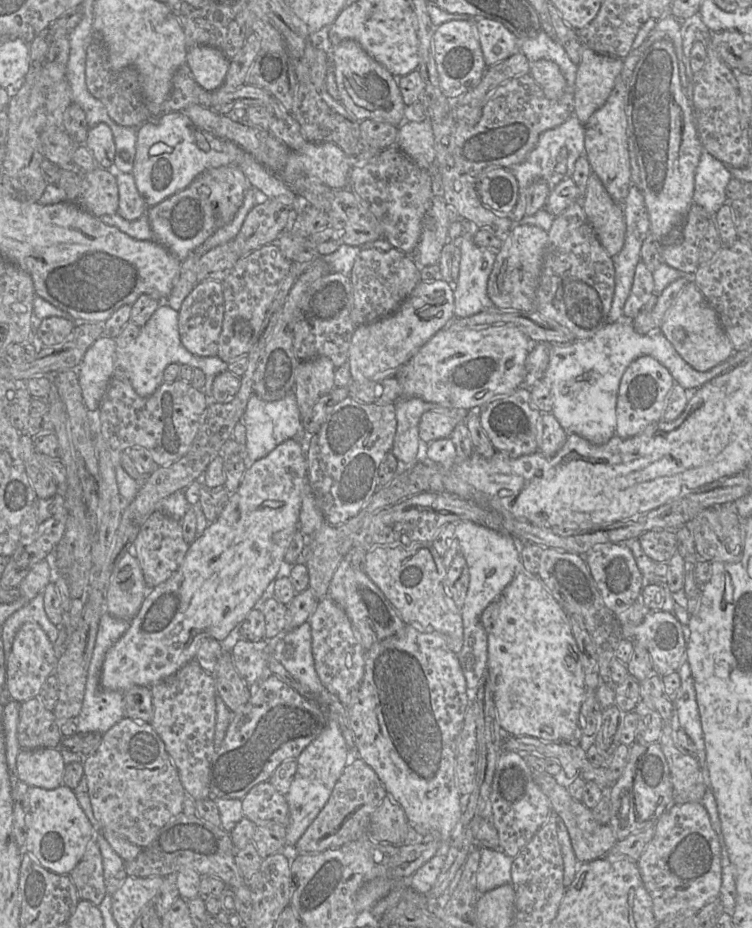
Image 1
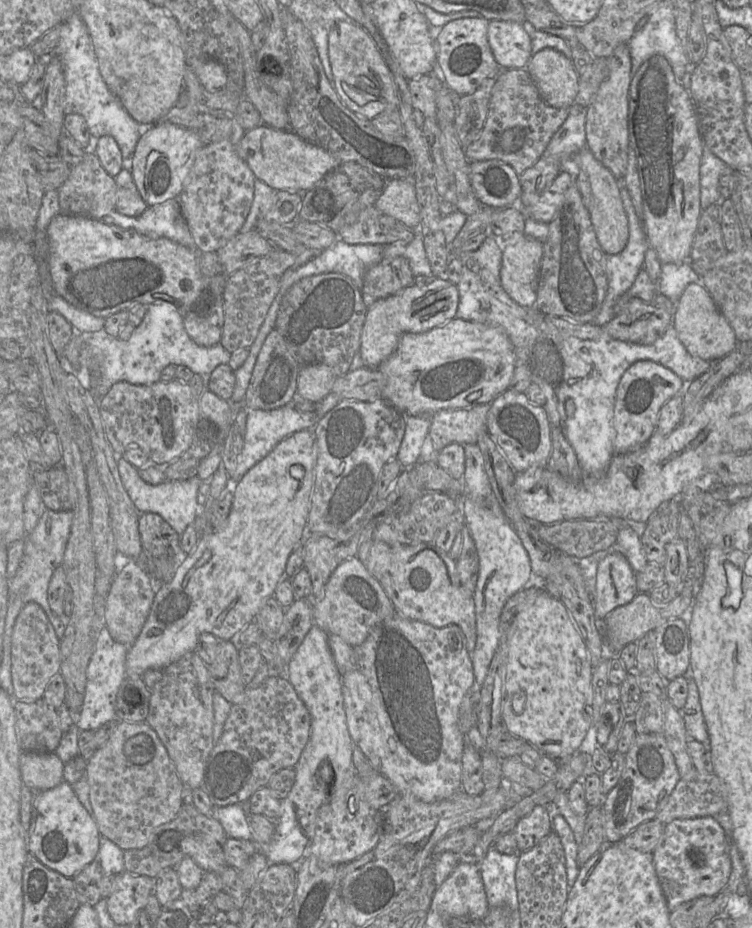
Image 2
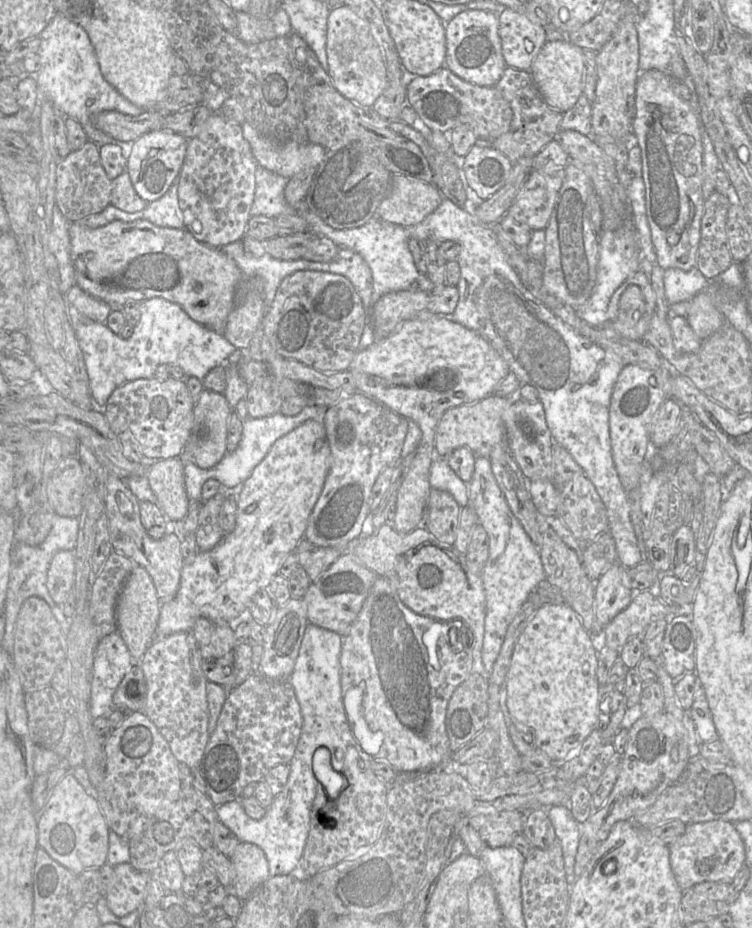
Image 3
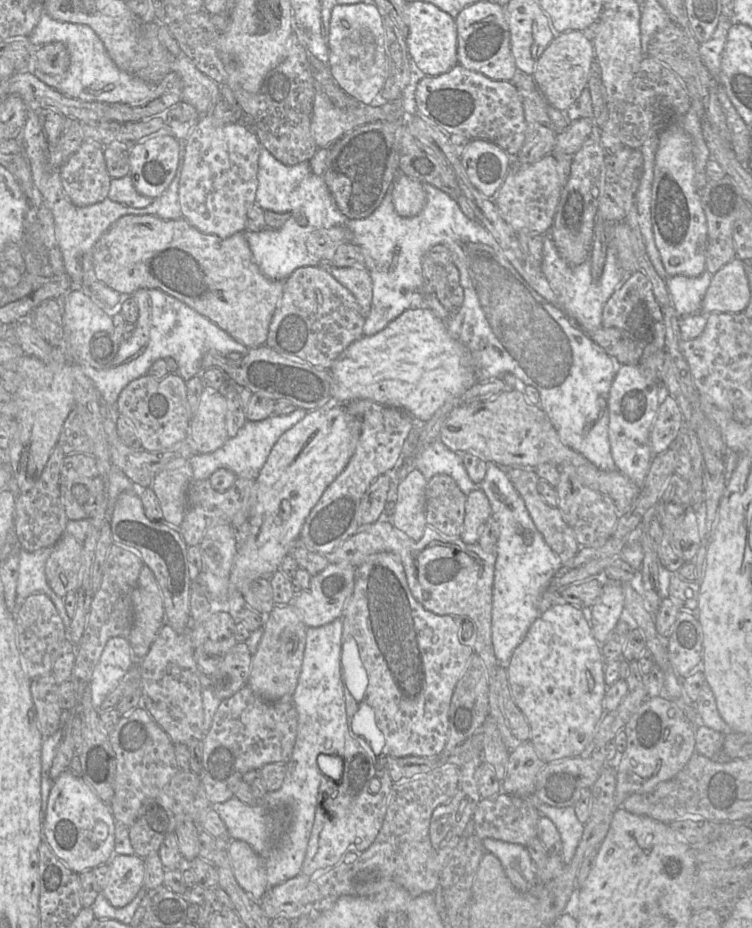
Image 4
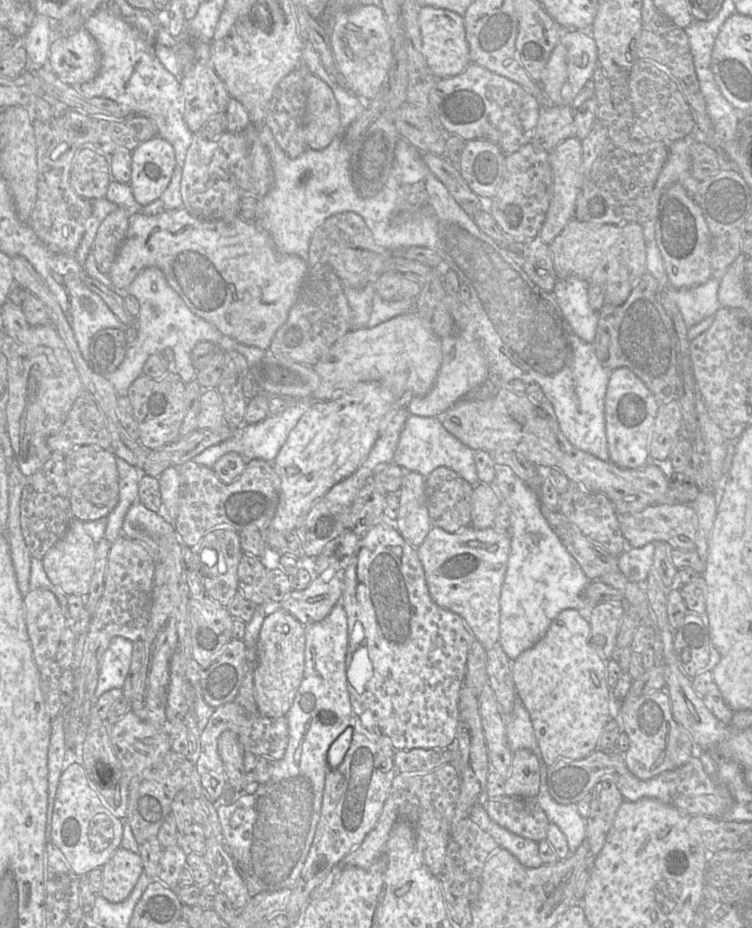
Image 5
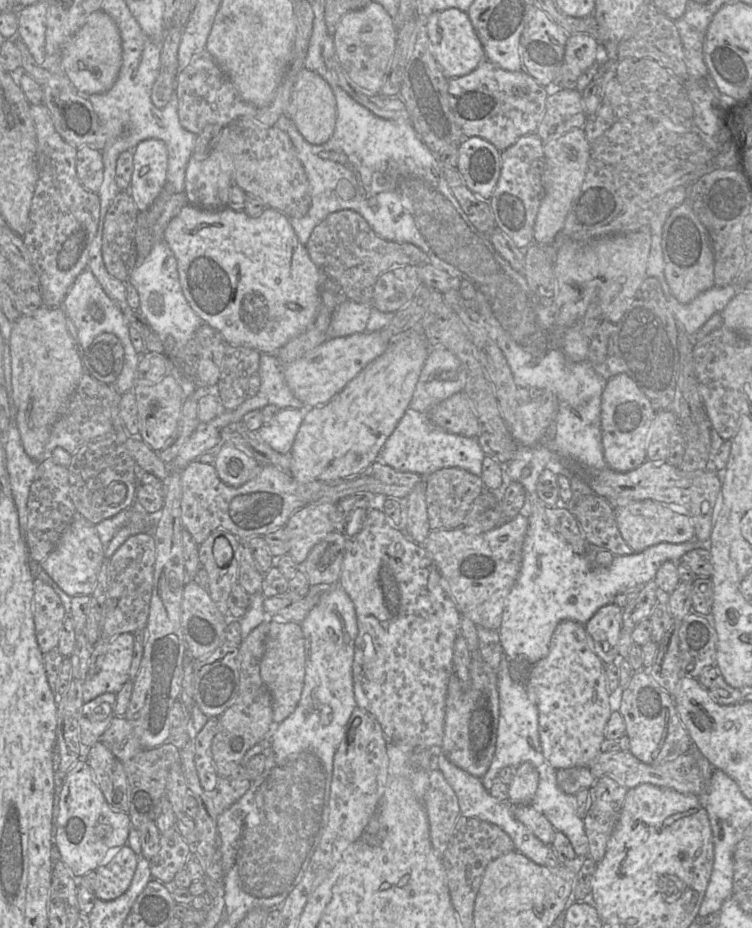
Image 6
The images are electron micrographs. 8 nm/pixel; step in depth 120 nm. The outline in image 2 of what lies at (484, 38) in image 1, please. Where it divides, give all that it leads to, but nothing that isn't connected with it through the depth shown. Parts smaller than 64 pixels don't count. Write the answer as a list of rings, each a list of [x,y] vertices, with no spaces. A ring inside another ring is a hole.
[[[492,20],[487,29],[488,43],[502,69],[526,69],[532,55],[527,24]]]

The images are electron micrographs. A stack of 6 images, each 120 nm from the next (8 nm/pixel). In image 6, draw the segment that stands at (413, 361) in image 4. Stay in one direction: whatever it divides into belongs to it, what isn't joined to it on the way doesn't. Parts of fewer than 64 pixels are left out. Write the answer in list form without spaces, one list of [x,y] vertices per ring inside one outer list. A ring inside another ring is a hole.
[[[380,331],[328,339],[297,360],[284,365],[285,381],[294,396],[303,402],[305,407],[324,405],[332,400],[371,361],[383,354],[389,344],[390,342],[383,340]]]

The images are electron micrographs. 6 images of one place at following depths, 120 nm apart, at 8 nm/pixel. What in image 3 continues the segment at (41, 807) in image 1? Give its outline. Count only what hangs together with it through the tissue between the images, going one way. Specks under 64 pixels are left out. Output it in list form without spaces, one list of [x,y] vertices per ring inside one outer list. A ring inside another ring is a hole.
[[[71,772],[64,775],[53,788],[43,813],[38,817],[38,846],[55,861],[76,875],[87,869],[99,869],[107,863],[109,847],[109,826],[96,797],[89,795]]]

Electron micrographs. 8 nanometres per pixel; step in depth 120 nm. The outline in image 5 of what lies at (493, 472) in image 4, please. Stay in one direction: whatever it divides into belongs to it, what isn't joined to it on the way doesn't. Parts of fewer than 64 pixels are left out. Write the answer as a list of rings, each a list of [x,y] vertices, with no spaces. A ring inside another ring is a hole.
[[[495,464],[494,468],[495,478],[489,485],[511,509],[511,550],[500,595],[498,641],[507,657],[515,660],[543,638],[561,611],[587,607],[583,591],[590,580],[543,516],[539,492],[529,488],[509,466]]]

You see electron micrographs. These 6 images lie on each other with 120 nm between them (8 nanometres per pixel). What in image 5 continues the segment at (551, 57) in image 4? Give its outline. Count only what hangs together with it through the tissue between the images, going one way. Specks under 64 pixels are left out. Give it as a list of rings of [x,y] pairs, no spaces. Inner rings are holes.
[[[564,30],[558,43],[551,52],[542,73],[540,86],[550,104],[570,106],[585,83],[592,79],[598,64],[598,52],[594,38],[588,31]]]

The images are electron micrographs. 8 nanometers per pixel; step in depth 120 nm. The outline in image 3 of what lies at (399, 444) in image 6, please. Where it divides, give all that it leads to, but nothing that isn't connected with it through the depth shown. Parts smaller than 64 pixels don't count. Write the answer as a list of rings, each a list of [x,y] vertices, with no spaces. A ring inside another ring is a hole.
[[[445,457],[432,461],[429,481],[431,489],[447,491],[461,508],[468,506],[468,484],[455,474]]]

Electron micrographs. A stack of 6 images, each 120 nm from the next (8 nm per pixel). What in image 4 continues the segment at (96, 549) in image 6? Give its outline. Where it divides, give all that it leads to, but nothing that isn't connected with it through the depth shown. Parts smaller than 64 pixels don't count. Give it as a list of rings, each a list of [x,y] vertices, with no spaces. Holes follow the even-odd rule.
[[[64,533],[53,546],[47,559],[45,574],[52,590],[61,598],[80,586],[83,546],[71,534]]]

